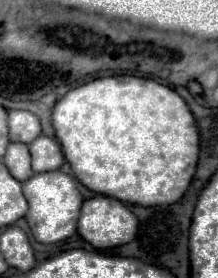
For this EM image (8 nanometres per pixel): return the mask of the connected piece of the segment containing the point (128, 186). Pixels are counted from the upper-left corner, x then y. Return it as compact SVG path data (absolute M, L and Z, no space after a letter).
M108 76L70 90L52 110L52 126L74 176L92 192L138 206L170 206L188 190L200 154L196 120L172 88L138 76Z

